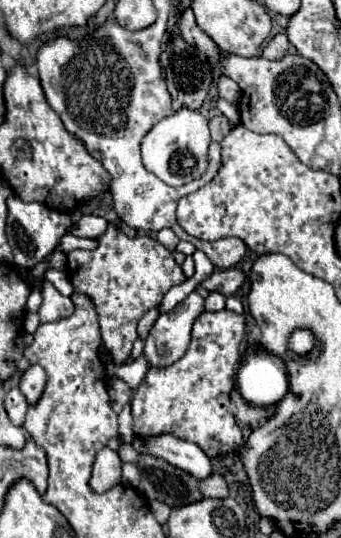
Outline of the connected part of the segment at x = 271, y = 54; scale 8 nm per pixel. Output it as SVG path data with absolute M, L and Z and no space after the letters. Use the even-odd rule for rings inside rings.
M279 32L263 50L263 58L267 60L281 60L289 50L289 40L285 36L285 32Z

